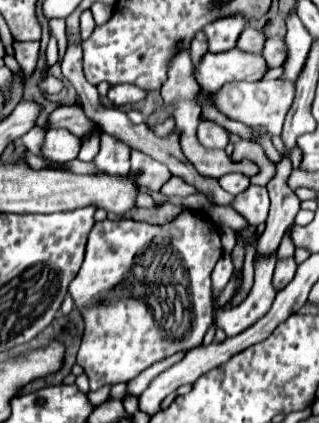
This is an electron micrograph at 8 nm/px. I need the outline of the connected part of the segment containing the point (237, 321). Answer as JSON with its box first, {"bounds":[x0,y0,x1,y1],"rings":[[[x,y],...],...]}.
{"bounds":[217,253,277,336],"rings":[[[277,253],[267,258],[258,258],[254,262],[254,284],[245,302],[239,304],[237,308],[217,312],[217,328],[223,328],[227,336],[241,334],[269,312],[277,296],[277,290],[271,284],[276,262]]]}

